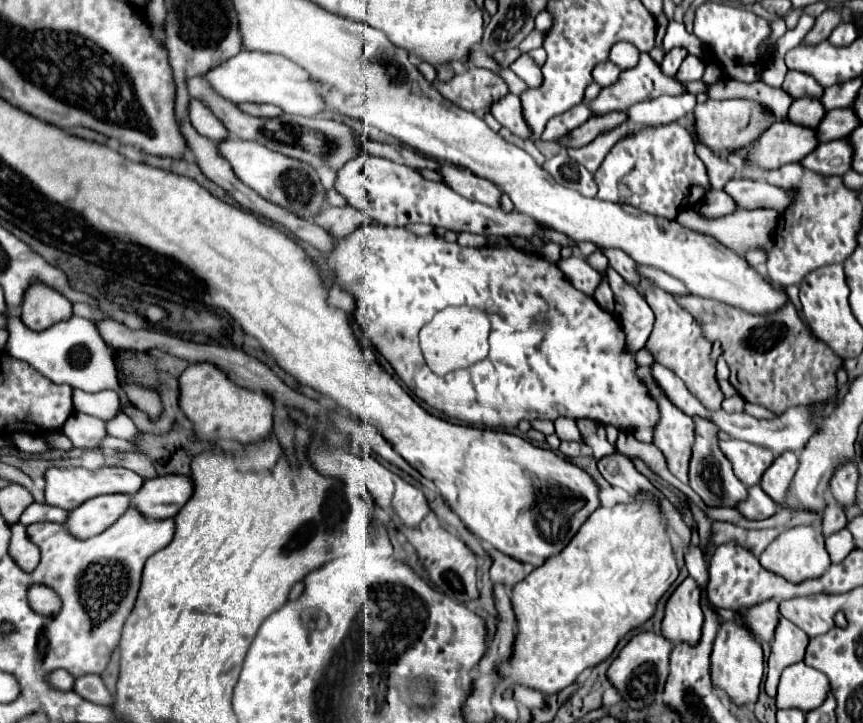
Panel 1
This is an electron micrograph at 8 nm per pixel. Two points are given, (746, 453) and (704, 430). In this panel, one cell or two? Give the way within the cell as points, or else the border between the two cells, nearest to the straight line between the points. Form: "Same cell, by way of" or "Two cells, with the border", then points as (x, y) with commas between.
Two cells, with the border (721, 441), (719, 446), (723, 454), (731, 461), (735, 476), (748, 487)

